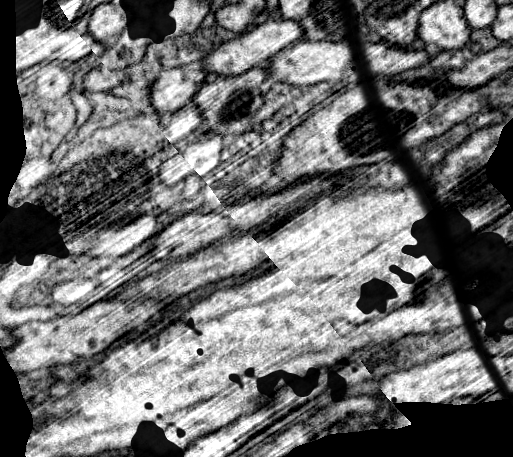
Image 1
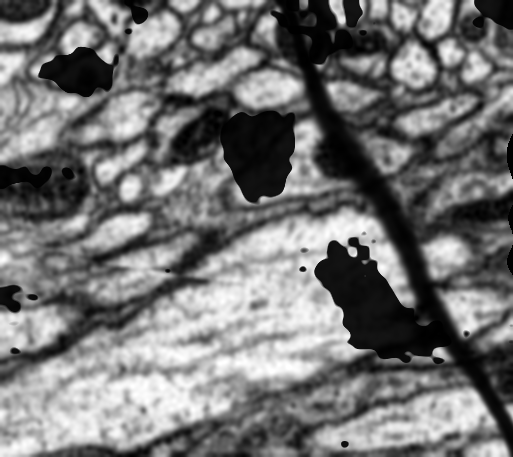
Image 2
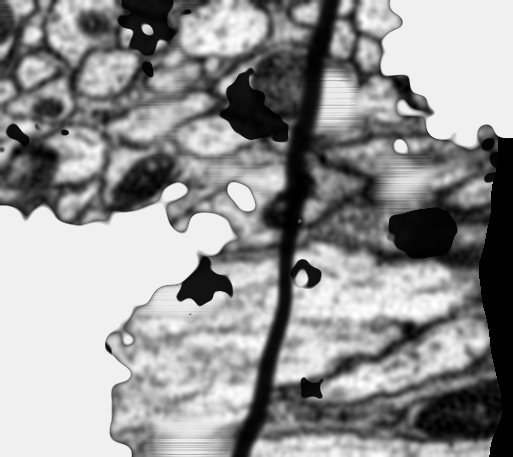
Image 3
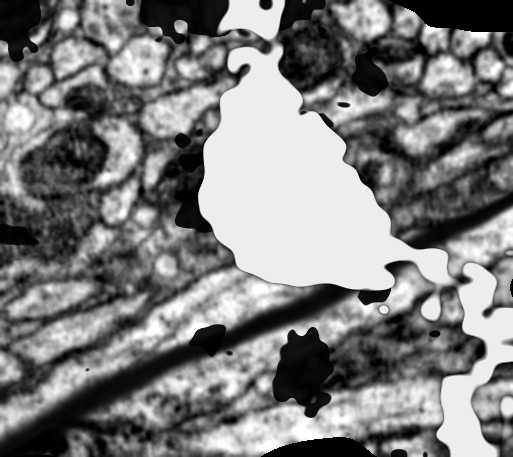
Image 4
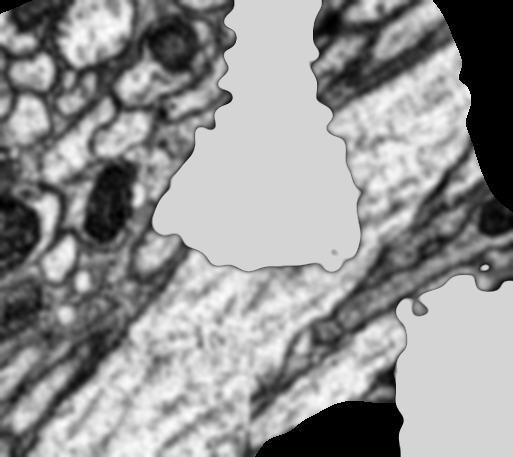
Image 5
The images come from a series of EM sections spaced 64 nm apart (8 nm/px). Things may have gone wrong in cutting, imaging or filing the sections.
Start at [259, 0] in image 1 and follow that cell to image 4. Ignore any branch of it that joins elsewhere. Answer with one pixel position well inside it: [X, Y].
[194, 67]

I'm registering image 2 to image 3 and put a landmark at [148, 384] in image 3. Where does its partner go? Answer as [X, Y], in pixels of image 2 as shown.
[224, 353]

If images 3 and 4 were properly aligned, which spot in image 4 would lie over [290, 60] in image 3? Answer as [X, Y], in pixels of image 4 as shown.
[312, 31]

